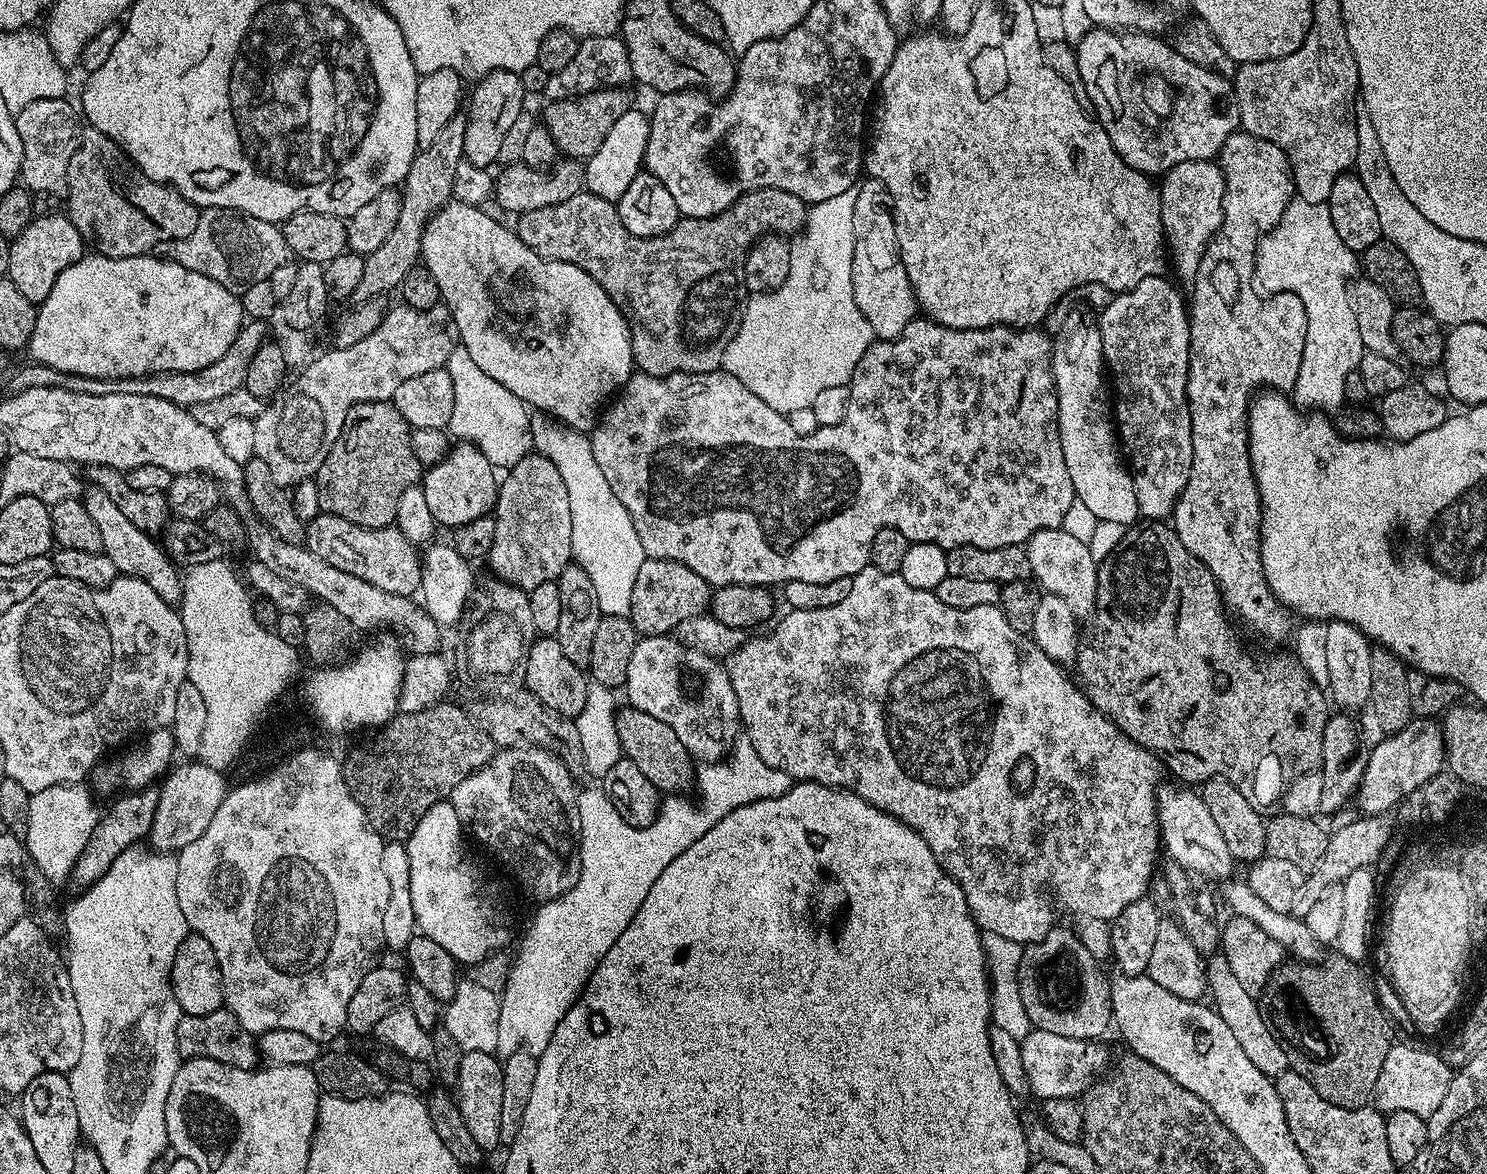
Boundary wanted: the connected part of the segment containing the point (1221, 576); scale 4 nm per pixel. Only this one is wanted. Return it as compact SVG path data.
M1243 130L1226 138L1218 163L1226 182L1224 217L1191 281L1192 300L1190 296L1187 305L1190 352L1186 394L1193 428L1193 462L1186 486L1176 498L1170 524L1175 528L1182 546L1186 546L1194 558L1204 561L1227 607L1231 611L1233 608L1266 639L1284 640L1290 636L1290 616L1270 590L1260 557L1260 495L1248 453L1248 405L1261 386L1268 390L1295 389L1306 350L1306 320L1264 320L1264 304L1260 301L1262 296L1254 287L1256 248L1260 245L1260 237L1280 221L1286 206L1294 199L1292 167L1284 151L1274 146L1274 142L1266 142L1266 138L1258 138Z

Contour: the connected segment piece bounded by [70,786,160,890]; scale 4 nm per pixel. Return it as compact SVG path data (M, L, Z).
M149 786L139 790L129 791L128 796L117 795L112 805L101 815L96 824L94 834L90 834L90 842L82 850L82 854L76 859L76 865L72 867L71 883L77 884L77 889L86 890L97 880L102 879L110 870L110 866L128 848L137 847L147 837L152 828L154 810L158 808L159 787Z

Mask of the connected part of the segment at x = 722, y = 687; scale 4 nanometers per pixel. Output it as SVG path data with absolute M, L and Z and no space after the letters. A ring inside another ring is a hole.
M684 644L678 645L680 658L676 658L678 682L676 686L668 686L668 698L672 702L634 702L631 707L658 718L658 722L666 722L674 734L678 734L682 746L691 752L700 762L715 762L727 757L730 746L735 744L742 732L740 707L734 694L734 686L728 677L728 669L719 659L706 654L694 654L693 648ZM706 659L706 664L698 660Z

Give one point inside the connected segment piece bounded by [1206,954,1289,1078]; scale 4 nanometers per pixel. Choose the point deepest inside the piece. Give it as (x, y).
(1240, 1010)

